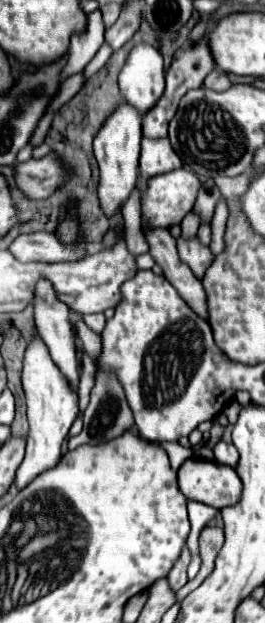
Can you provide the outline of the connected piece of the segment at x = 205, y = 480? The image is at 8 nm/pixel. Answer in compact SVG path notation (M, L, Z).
M191 458L179 468L177 478L179 490L189 500L201 500L217 510L241 500L241 478L231 466Z

